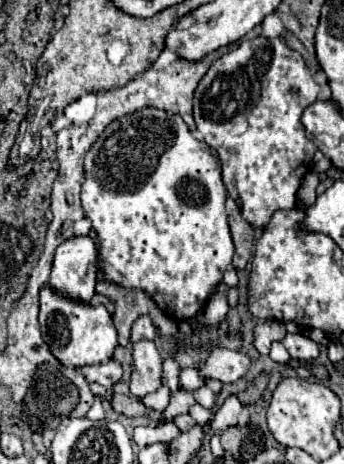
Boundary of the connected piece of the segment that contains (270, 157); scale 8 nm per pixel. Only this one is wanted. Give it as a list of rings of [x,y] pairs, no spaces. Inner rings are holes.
[[[256,37],[242,41],[216,59],[194,93],[196,127],[204,135],[204,141],[218,151],[226,191],[254,229],[266,227],[274,211],[292,209],[296,205],[296,191],[302,177],[312,169],[312,157],[316,153],[316,145],[306,137],[300,117],[302,111],[316,101],[318,89],[302,55],[290,49],[282,37]]]

